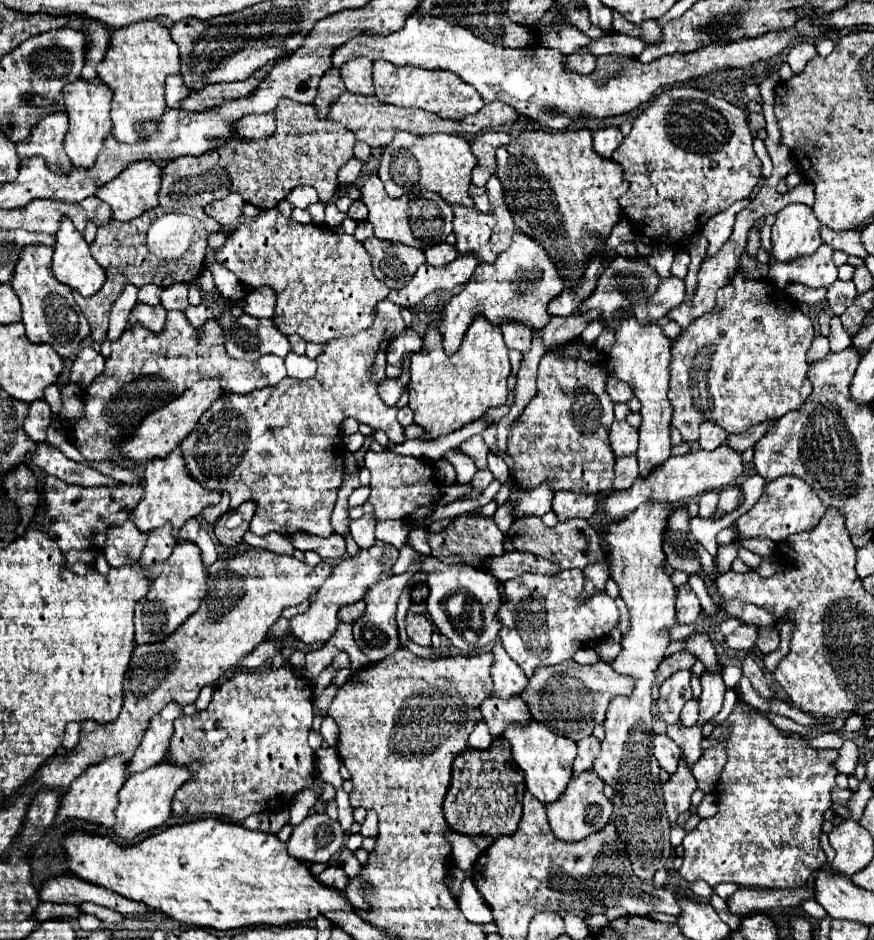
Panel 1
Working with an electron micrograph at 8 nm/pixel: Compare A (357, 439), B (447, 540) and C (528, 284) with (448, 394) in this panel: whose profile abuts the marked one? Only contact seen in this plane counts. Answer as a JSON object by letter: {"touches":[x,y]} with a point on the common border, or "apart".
{"A":"apart","B":"apart","C":{"touches":[464,333]}}

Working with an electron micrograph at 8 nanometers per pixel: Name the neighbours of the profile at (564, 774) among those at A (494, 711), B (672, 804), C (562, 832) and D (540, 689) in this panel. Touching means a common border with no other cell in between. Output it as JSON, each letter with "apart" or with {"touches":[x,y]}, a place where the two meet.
{"A":{"touches":[516,721]},"B":"apart","C":{"touches":[563,791]},"D":{"touches":[553,730]}}

